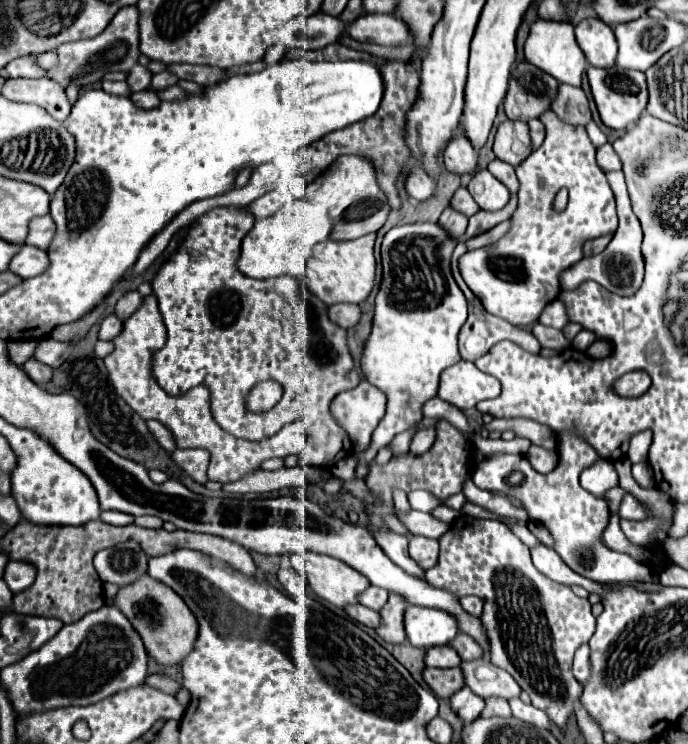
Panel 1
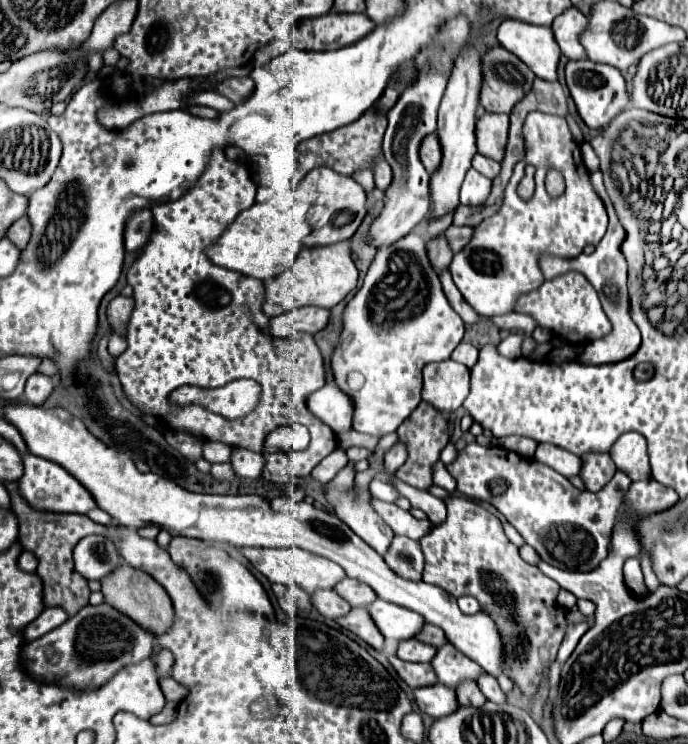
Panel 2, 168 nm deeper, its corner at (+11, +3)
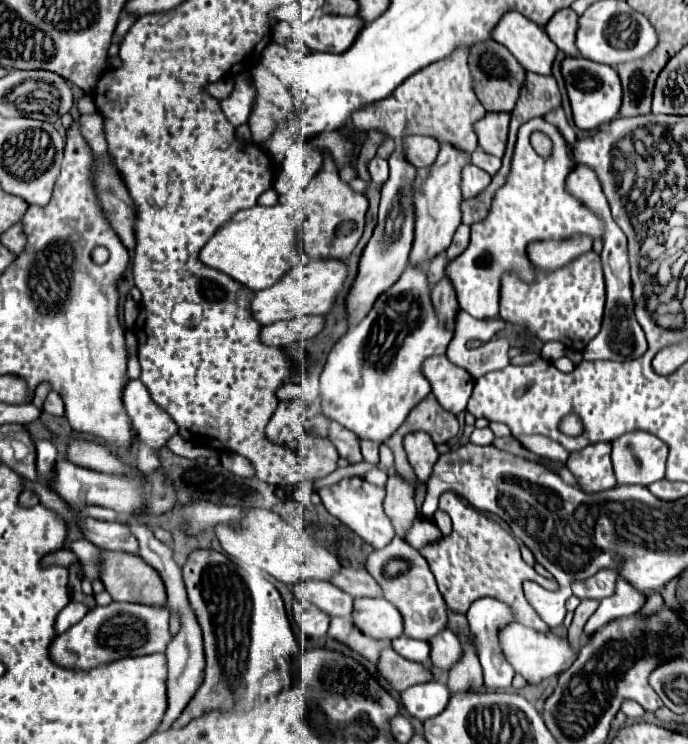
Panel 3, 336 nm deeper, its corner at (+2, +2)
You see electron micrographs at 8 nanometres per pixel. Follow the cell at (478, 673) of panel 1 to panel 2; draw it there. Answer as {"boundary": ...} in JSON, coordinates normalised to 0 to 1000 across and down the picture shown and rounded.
{"boundary":[[[644,864],[641,870],[635,870],[635,878],[626,886],[626,894],[635,905],[638,918],[644,918],[650,923],[661,923],[673,913],[693,915],[693,910],[699,905],[705,905],[690,888],[676,883],[656,864]]]}

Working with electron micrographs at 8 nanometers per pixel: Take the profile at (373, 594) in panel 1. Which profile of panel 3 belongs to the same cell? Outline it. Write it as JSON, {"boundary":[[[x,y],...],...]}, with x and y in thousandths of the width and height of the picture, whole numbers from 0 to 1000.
{"boundary":[[[497,763],[494,772],[488,772],[480,780],[485,788],[497,790],[515,804],[552,804],[555,790],[532,766],[515,766],[515,763]]]}

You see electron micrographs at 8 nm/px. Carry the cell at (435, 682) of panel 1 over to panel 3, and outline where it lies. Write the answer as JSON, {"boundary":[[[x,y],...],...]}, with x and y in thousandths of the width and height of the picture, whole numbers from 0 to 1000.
{"boundary":[[[570,871],[555,874],[552,887],[549,887],[549,903],[578,930],[587,930],[593,922],[602,922],[602,919],[613,919],[613,917],[628,914],[625,898],[619,898],[616,892],[608,892],[608,890],[599,890],[599,887],[584,884]]]}

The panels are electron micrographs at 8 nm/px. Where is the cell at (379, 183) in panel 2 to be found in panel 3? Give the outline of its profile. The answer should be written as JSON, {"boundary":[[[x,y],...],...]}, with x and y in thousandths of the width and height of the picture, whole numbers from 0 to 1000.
{"boundary":[[[541,212],[538,220],[535,220],[535,228],[538,228],[538,237],[541,237],[541,247],[547,253],[552,253],[564,239],[564,218],[555,215],[555,212]]]}

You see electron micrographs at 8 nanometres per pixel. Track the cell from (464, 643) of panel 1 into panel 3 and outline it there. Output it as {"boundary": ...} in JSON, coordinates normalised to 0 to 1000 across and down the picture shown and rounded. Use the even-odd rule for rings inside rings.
{"boundary":[[[573,723],[561,737],[555,739],[544,739],[535,753],[532,753],[532,766],[544,774],[544,780],[555,788],[558,804],[564,809],[570,809],[587,828],[587,852],[593,858],[605,858],[605,860],[625,860],[631,852],[640,852],[648,844],[648,809],[642,804],[642,798],[634,790],[634,780],[625,769],[625,761],[619,755],[619,750],[613,750],[613,745],[602,737],[593,734],[593,728],[587,723]],[[567,750],[587,750],[596,755],[596,766],[587,772],[578,772],[573,777],[564,777],[555,763],[561,761],[561,755]]]}

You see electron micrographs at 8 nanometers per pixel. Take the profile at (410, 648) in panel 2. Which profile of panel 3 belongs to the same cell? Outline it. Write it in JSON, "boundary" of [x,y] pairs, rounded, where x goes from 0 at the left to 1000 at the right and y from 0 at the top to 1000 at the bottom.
{"boundary":[[[581,855],[576,860],[570,860],[570,871],[599,887],[599,890],[610,890],[610,892],[622,892],[622,884],[625,884],[625,866],[616,863],[616,860],[602,860],[602,858],[593,858],[593,855]]]}

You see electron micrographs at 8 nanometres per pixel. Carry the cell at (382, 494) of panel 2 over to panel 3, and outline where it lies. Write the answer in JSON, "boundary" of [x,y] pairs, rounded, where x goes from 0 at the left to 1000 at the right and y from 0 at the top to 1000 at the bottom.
{"boundary":[[[544,629],[544,632],[538,632],[529,642],[532,642],[538,651],[544,651],[544,653],[558,656],[558,653],[561,653],[561,645],[564,645],[564,637],[555,634],[555,632],[549,632],[549,629]]]}

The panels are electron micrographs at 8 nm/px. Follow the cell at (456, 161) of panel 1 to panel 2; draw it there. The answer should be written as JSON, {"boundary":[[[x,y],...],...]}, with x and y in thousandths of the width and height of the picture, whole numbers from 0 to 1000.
{"boundary":[[[626,179],[624,184],[618,184],[618,187],[612,190],[609,214],[612,214],[615,224],[618,224],[624,233],[632,233],[635,222],[641,219],[641,195],[638,195],[632,179]]]}

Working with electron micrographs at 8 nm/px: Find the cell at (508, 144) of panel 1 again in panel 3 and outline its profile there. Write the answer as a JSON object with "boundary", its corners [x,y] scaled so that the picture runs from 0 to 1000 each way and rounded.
{"boundary":[[[712,151],[698,164],[689,167],[695,196],[706,202],[709,207],[718,207],[721,212],[730,212],[735,204],[735,185],[738,185],[738,169],[741,169],[741,153],[735,151]]]}

